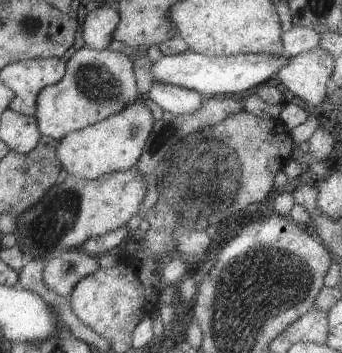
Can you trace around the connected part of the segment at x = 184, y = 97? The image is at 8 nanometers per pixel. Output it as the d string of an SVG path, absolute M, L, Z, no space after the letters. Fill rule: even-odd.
M157 81L151 83L145 97L157 103L163 112L167 111L179 115L197 111L204 98L197 91L165 85L165 83L157 83Z

